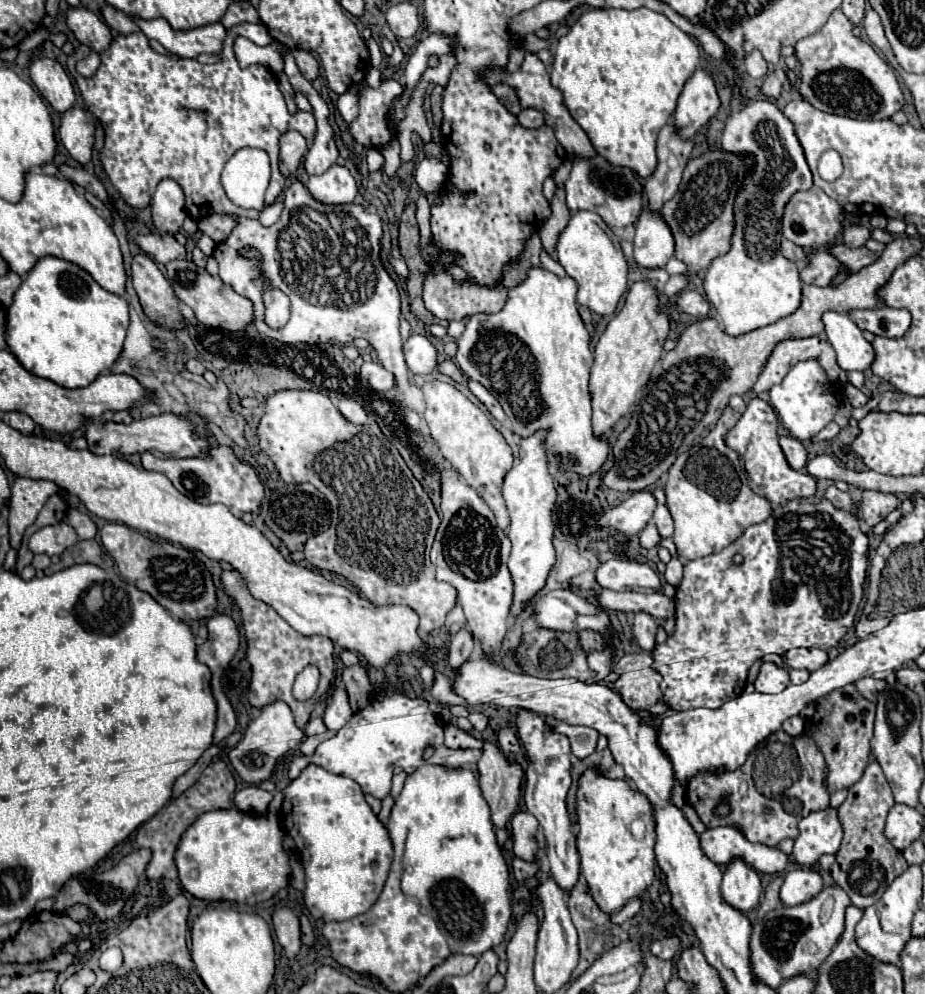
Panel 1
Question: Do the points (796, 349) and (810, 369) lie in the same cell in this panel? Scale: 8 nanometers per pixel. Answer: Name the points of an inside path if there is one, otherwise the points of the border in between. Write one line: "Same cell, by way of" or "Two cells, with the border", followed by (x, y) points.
Two cells, with the border (767, 394), (774, 385), (777, 385), (786, 377), (790, 369), (799, 360), (815, 357), (819, 359), (829, 378), (839, 384), (841, 388)

